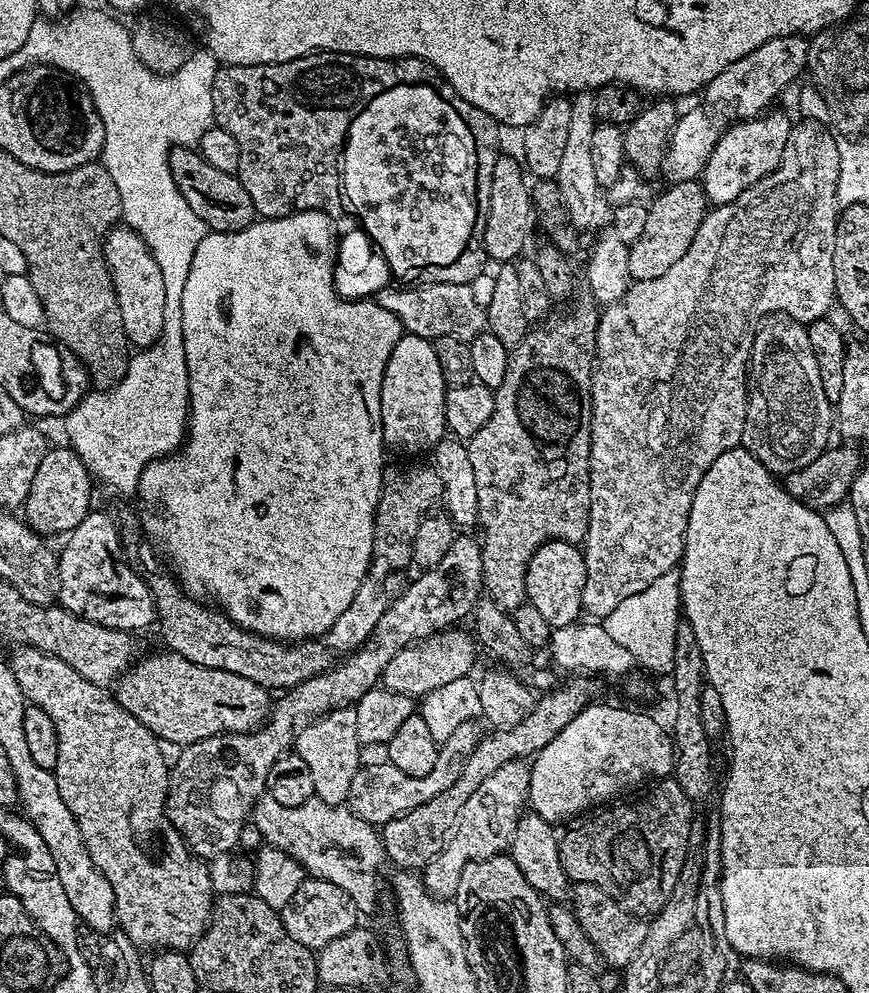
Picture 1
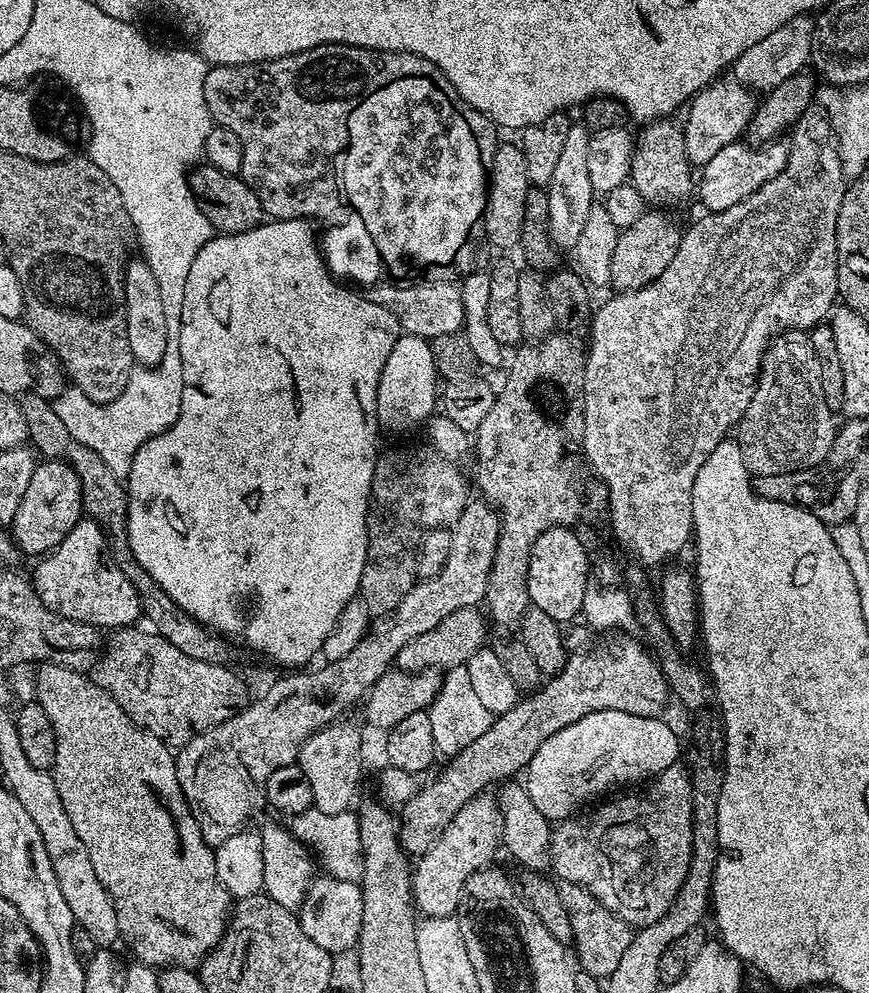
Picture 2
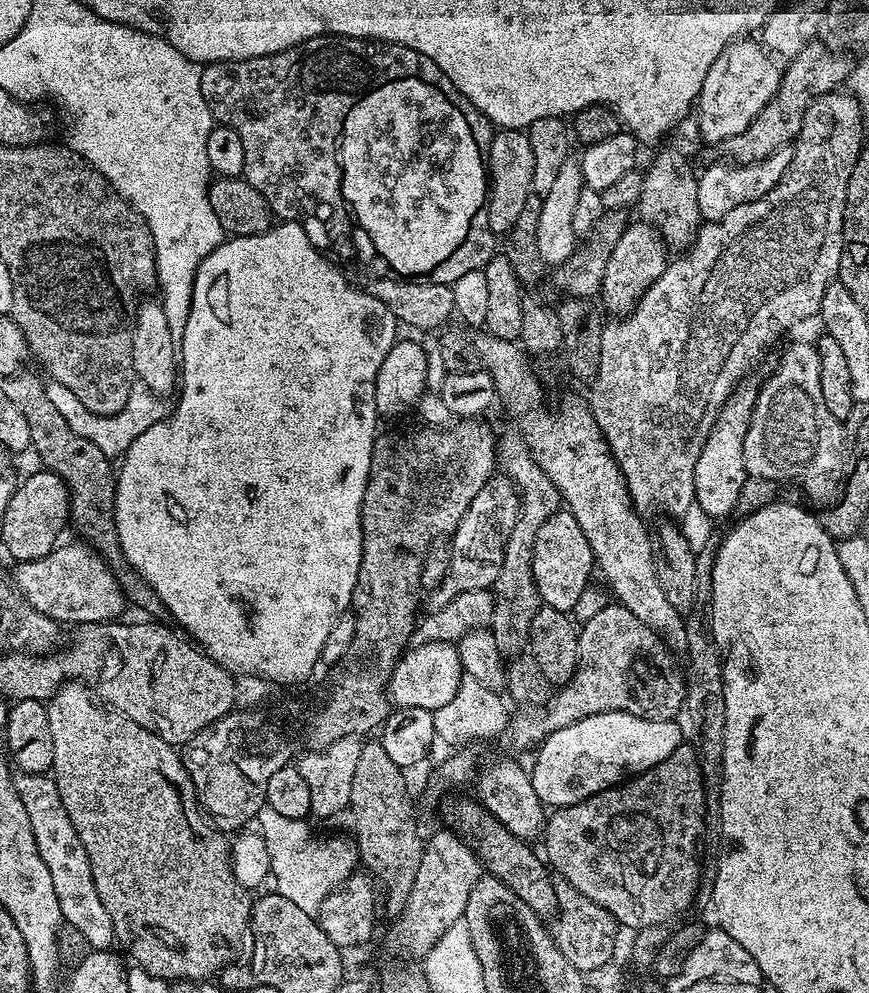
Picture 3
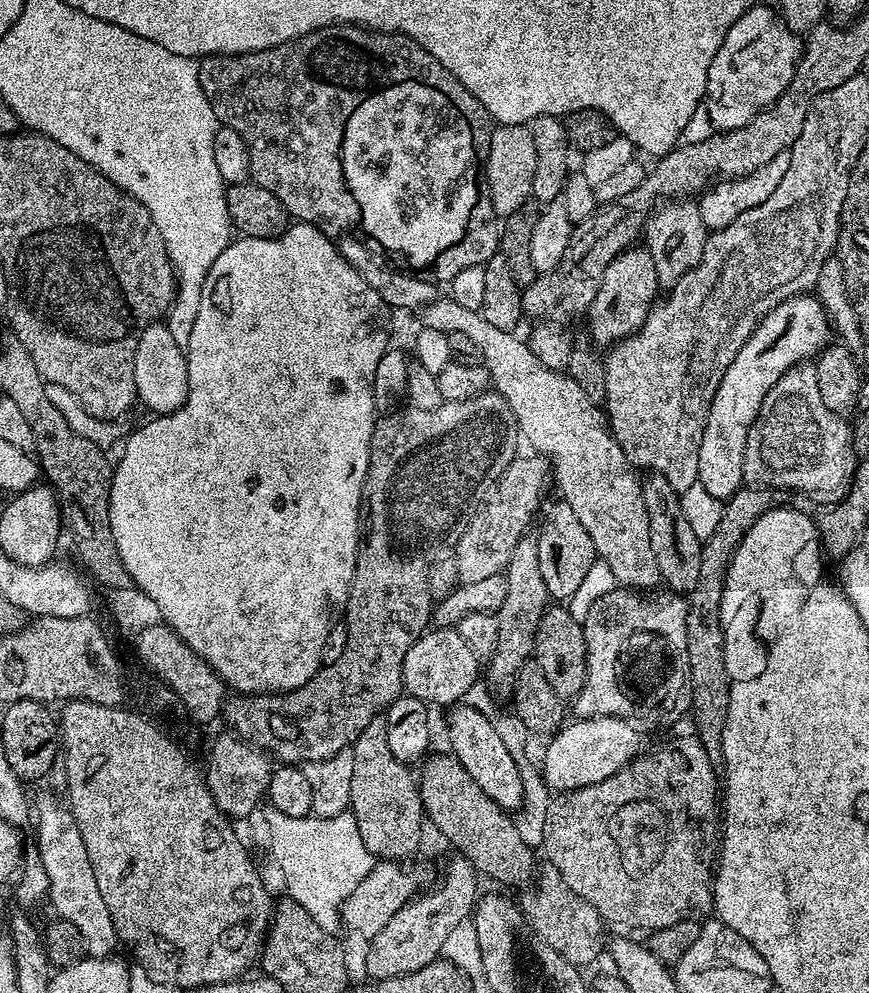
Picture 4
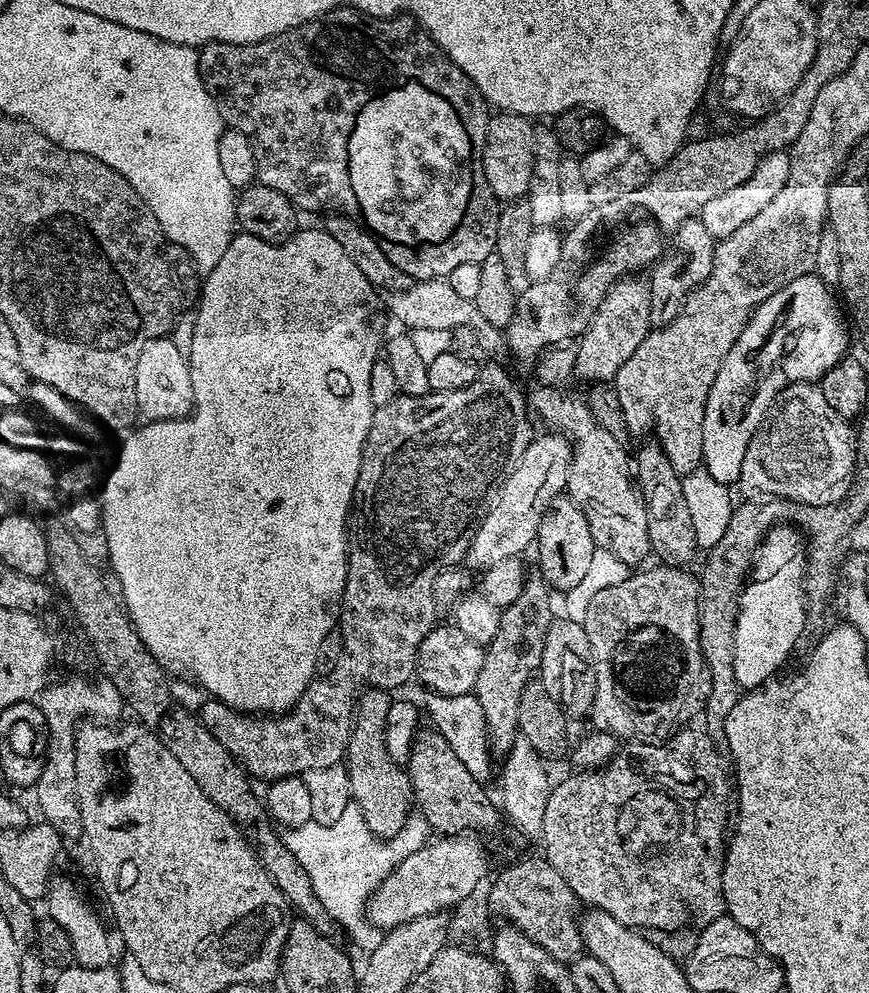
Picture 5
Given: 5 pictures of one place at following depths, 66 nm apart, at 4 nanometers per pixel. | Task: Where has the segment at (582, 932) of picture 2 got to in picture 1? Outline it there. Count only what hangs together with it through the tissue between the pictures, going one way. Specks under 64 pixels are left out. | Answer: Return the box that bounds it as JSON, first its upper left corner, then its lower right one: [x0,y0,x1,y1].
[570,882,648,970]

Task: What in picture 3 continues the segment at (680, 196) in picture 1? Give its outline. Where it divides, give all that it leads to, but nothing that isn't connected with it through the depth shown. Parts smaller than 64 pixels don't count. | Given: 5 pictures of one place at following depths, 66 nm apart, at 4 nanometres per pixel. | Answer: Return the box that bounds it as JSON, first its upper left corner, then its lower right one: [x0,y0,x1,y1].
[598,223,670,314]

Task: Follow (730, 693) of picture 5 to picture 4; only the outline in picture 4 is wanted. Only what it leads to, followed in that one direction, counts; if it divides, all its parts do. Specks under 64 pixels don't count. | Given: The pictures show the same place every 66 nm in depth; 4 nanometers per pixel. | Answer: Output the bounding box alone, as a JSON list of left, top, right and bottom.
[686,486,773,762]

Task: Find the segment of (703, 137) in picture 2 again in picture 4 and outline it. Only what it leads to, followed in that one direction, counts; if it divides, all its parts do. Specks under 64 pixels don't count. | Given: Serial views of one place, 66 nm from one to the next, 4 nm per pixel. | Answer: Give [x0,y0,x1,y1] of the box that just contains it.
[704,4,801,132]

